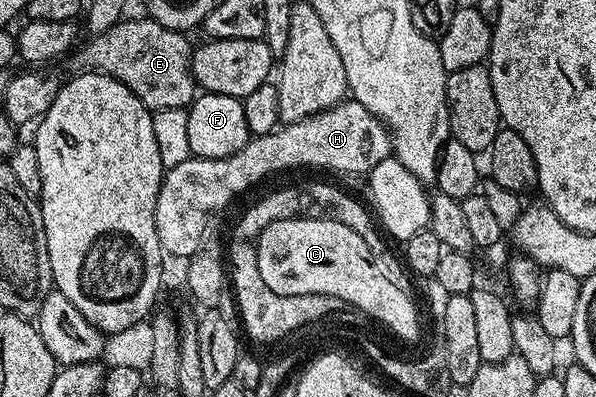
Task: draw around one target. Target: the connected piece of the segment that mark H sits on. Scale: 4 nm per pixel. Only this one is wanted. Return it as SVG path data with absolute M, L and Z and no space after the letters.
M350 97L316 115L296 123L280 126L267 135L257 135L240 151L220 159L190 158L163 172L157 193L155 224L164 252L187 261L208 234L207 222L214 211L227 207L254 183L274 171L291 171L294 167L320 167L323 171L340 171L343 175L366 176L377 161L392 154L391 132L365 105Z

